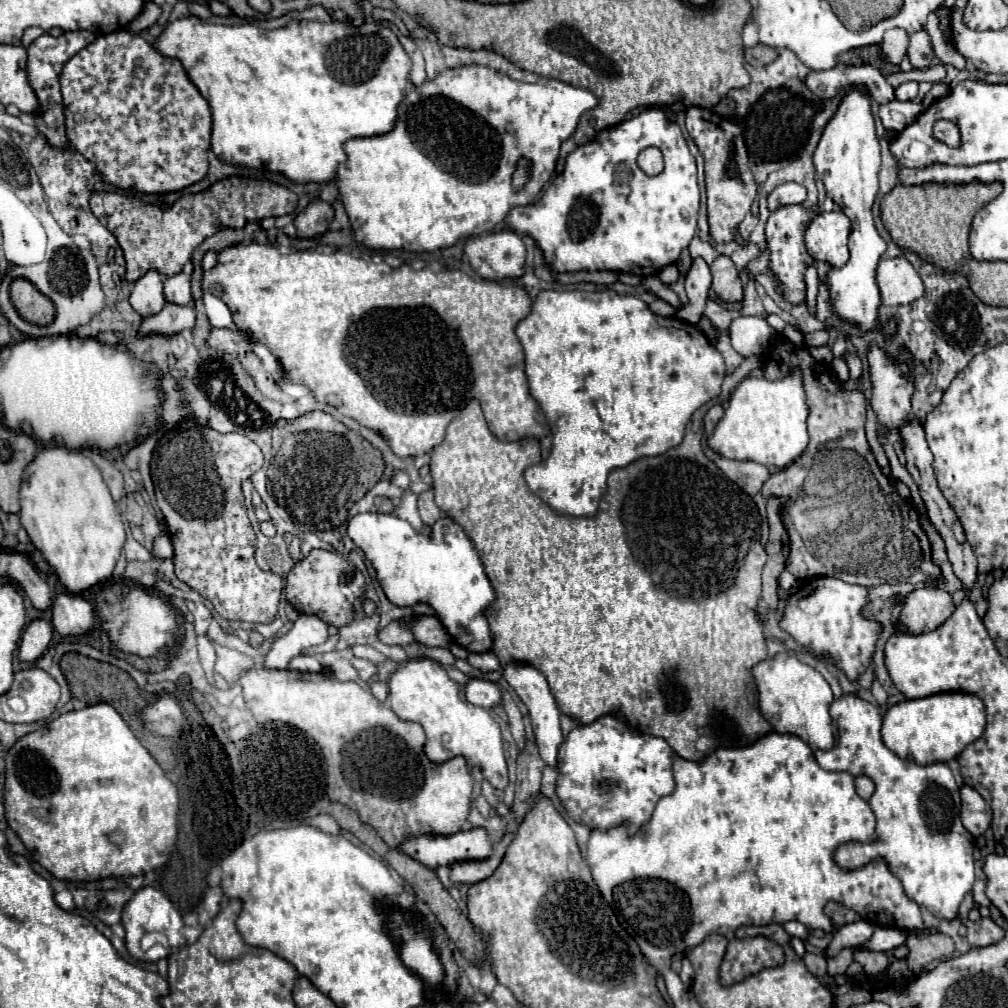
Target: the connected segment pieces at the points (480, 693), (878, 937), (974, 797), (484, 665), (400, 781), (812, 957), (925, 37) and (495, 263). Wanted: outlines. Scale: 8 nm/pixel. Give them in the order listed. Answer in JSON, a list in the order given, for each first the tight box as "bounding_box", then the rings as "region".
[{"bounding_box":[466,680,502,708],"region":[[[470,680],[470,684],[466,684],[466,698],[476,706],[494,708],[502,702],[502,690],[488,680]]]},{"bounding_box":[860,926,908,952],"region":[[[878,926],[874,930],[874,936],[870,938],[868,944],[860,946],[860,948],[872,948],[872,950],[880,950],[880,952],[888,952],[888,950],[894,950],[896,946],[904,944],[908,938],[908,934],[900,928],[894,928],[894,926]]]},{"bounding_box":[960,786,992,838],"region":[[[962,786],[960,798],[962,798],[960,818],[964,828],[976,838],[982,836],[992,822],[992,810],[988,808],[988,802],[972,786]]]},{"bounding_box":[468,650,500,670],"region":[[[492,650],[490,652],[482,652],[482,654],[470,652],[468,654],[468,662],[474,668],[480,668],[480,670],[500,670],[500,662],[498,662],[498,658],[496,658],[496,654]]]},{"bounding_box":[240,668,472,850],"region":[[[254,668],[254,670],[248,670],[242,674],[240,678],[242,682],[242,688],[244,688],[244,700],[248,704],[248,708],[252,710],[256,722],[286,722],[290,726],[296,726],[300,728],[306,736],[310,736],[322,750],[322,756],[324,758],[330,758],[328,762],[328,796],[332,802],[342,802],[342,804],[348,804],[348,808],[356,810],[358,816],[362,818],[362,822],[370,824],[378,834],[380,838],[392,848],[392,850],[398,850],[402,846],[404,840],[408,838],[416,838],[416,836],[422,836],[422,834],[456,834],[462,830],[462,824],[468,820],[468,812],[470,812],[470,804],[472,804],[472,774],[470,774],[470,768],[468,768],[468,762],[464,756],[456,756],[452,760],[446,760],[442,764],[434,764],[432,760],[428,760],[428,756],[424,754],[424,742],[426,742],[426,734],[422,730],[420,724],[416,722],[404,722],[400,720],[386,704],[378,702],[370,690],[358,686],[356,682],[340,682],[332,676],[326,676],[322,672],[318,674],[308,674],[308,672],[292,672],[292,670],[268,670],[268,668]]]},{"bounding_box":[804,954,826,976],"region":[[[804,954],[804,964],[806,964],[806,968],[814,974],[814,976],[822,976],[822,974],[826,974],[826,958],[822,956],[822,954]]]},{"bounding_box":[908,28,934,68],"region":[[[920,28],[918,32],[914,32],[910,36],[910,48],[908,48],[908,60],[914,68],[928,68],[932,58],[934,58],[934,48],[932,48],[932,40],[930,34],[926,32],[926,28]]]},{"bounding_box":[464,230,526,280],"region":[[[512,230],[472,236],[464,244],[464,254],[472,268],[488,280],[520,278],[524,272],[526,248],[520,234]]]}]

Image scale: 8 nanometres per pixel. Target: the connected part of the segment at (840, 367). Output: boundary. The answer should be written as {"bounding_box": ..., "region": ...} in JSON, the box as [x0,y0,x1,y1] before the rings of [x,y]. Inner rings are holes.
{"bounding_box":[830,358,850,384],"region":[[[834,358],[832,362],[830,362],[830,366],[832,366],[832,370],[834,370],[834,374],[836,374],[836,378],[842,382],[842,384],[846,384],[848,382],[848,378],[850,378],[850,374],[848,374],[848,366],[846,366],[846,362],[842,360],[842,358]]]}

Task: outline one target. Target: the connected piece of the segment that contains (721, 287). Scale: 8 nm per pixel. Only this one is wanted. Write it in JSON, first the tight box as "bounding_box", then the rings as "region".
{"bounding_box":[710,256,744,302],"region":[[[718,256],[710,265],[712,274],[711,289],[724,302],[742,302],[744,288],[734,262],[728,256]]]}

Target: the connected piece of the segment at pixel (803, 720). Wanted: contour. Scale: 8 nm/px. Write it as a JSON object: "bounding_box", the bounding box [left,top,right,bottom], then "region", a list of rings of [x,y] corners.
{"bounding_box":[752,652,834,750],"region":[[[782,652],[774,658],[762,660],[752,668],[758,686],[760,712],[772,724],[772,728],[780,734],[792,734],[802,738],[810,748],[828,750],[834,744],[832,718],[828,714],[828,706],[834,700],[832,690],[824,676],[812,666],[800,662],[796,656]]]}

